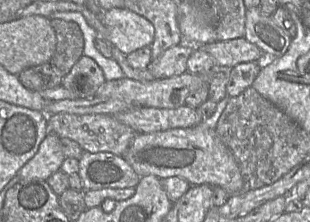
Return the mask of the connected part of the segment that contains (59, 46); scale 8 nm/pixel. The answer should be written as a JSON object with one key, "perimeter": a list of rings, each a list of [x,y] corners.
{"perimeter":[[[50,20],[56,35],[56,48],[46,63],[21,71],[17,76],[20,83],[33,92],[59,86],[63,77],[84,55],[84,38],[79,26],[71,21]]]}

